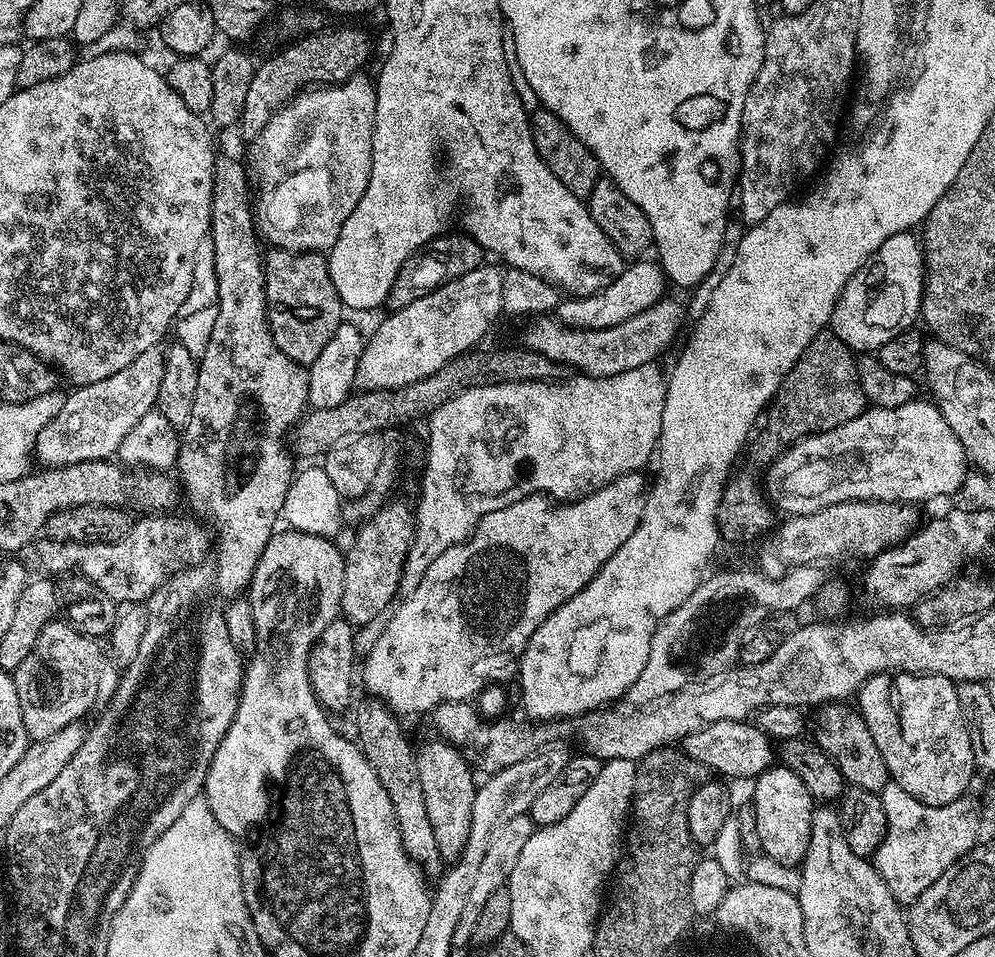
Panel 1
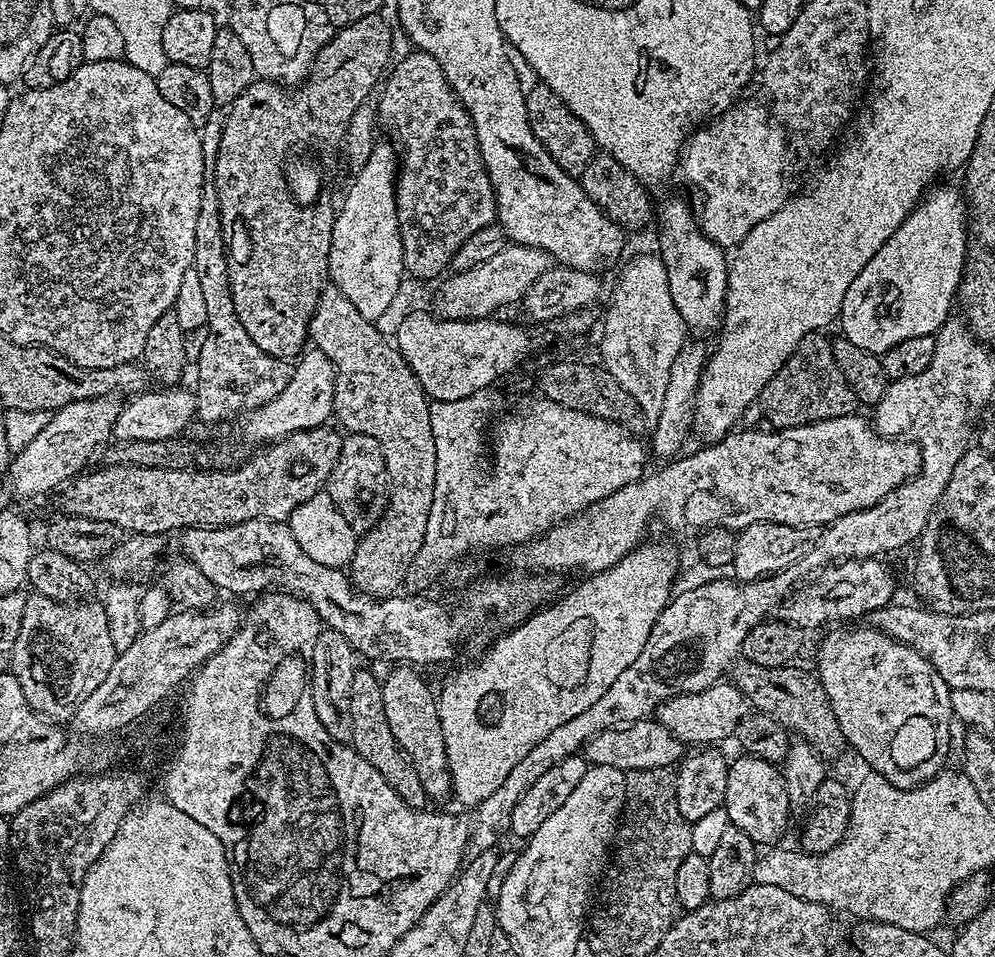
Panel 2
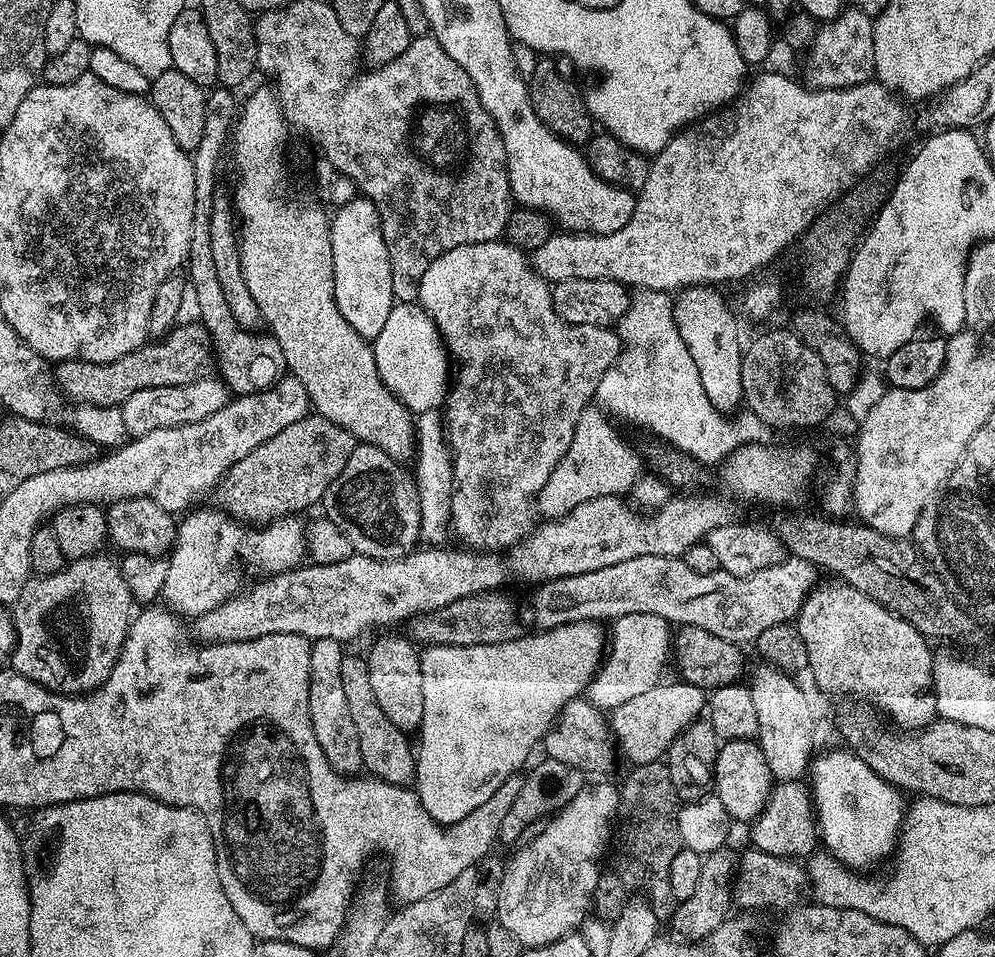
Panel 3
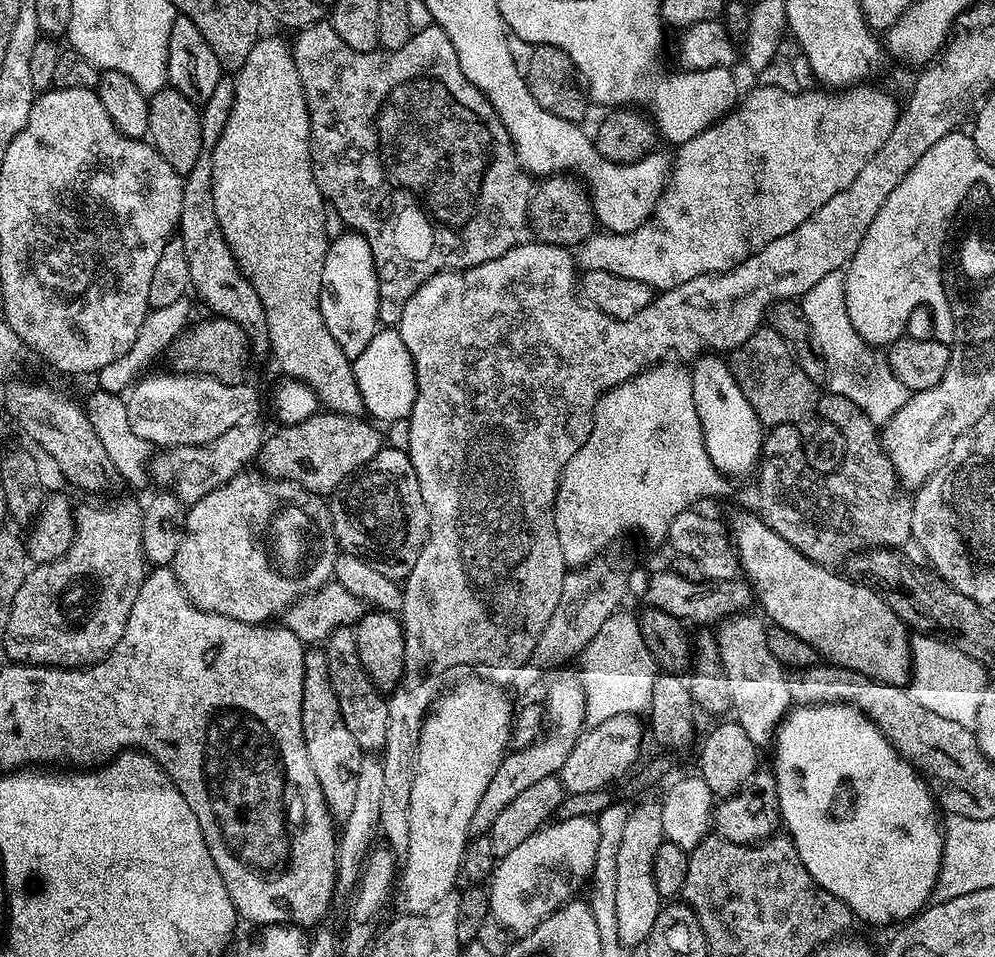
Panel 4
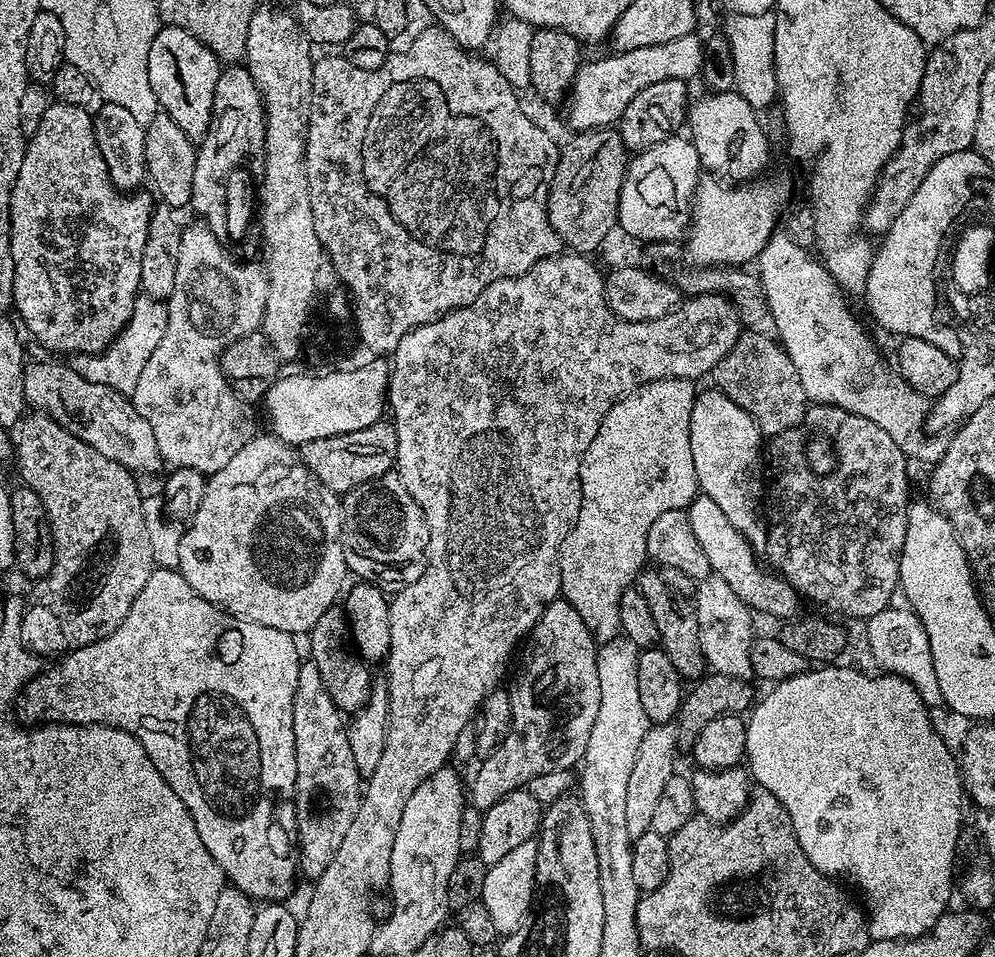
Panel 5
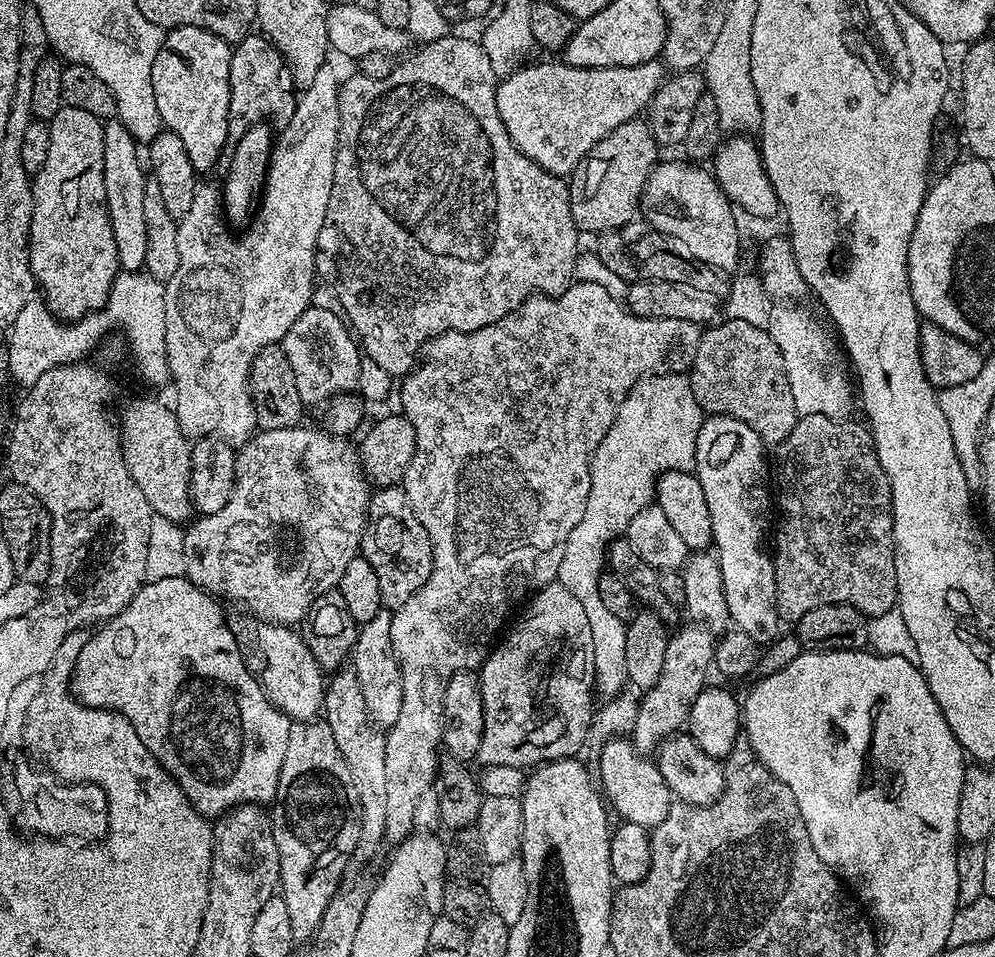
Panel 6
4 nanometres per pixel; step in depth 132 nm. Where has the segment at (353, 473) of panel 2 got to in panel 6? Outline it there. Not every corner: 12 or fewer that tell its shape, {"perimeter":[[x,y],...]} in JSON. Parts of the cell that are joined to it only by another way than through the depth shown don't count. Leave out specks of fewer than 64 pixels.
{"perimeter":[[403,487],[376,488],[360,552],[395,610],[432,573]]}

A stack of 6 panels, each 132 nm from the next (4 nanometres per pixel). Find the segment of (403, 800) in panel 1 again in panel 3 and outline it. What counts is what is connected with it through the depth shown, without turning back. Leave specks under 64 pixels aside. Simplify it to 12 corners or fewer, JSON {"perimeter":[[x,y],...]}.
{"perimeter":[[363,655],[342,658],[363,771],[411,785],[416,753],[386,718]]}

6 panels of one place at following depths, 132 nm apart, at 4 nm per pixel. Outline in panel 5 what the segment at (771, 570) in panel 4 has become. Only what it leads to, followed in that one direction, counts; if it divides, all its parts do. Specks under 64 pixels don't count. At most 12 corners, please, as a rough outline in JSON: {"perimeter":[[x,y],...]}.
{"perimeter":[[714,498],[686,511],[712,572],[753,613],[792,618],[800,593],[765,567]]}

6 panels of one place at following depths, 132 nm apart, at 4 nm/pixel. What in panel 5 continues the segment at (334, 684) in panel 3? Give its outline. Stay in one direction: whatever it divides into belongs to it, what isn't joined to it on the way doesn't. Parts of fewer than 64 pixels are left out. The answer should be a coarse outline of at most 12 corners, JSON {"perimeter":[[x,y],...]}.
{"perimeter":[[318,666],[294,690],[294,836],[303,875],[334,862],[362,778]]}

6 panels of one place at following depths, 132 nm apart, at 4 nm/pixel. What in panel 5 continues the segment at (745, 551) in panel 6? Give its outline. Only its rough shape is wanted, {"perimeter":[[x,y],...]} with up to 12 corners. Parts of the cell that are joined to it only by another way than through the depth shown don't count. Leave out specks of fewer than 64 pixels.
{"perimeter":[[719,390],[690,414],[699,491],[752,548],[768,525],[762,433]]}

